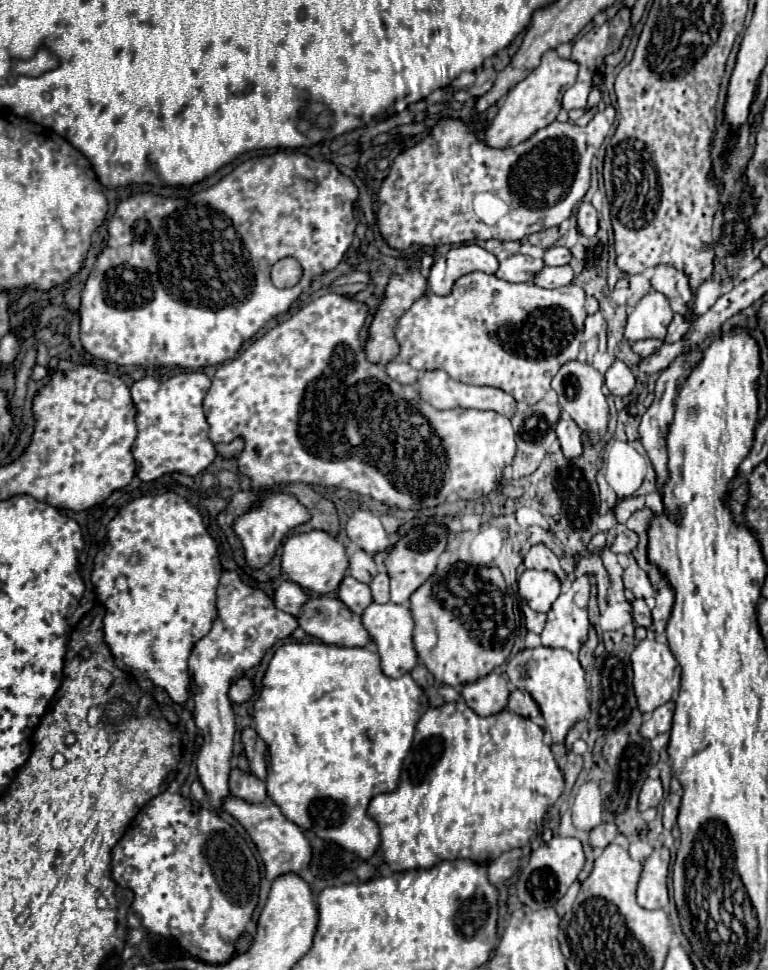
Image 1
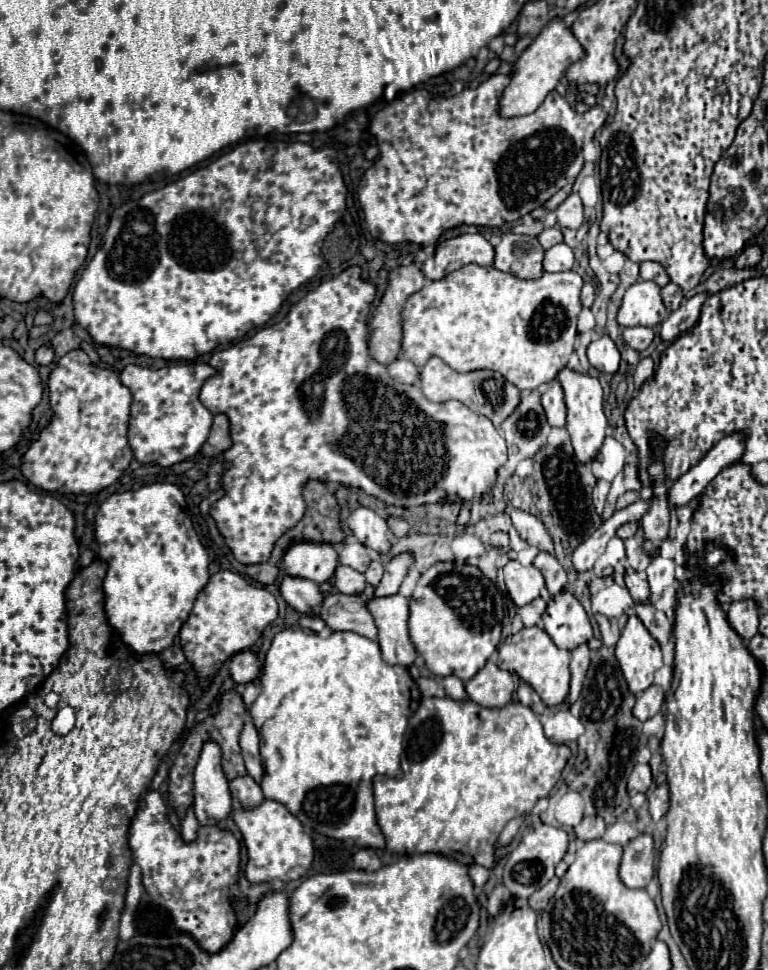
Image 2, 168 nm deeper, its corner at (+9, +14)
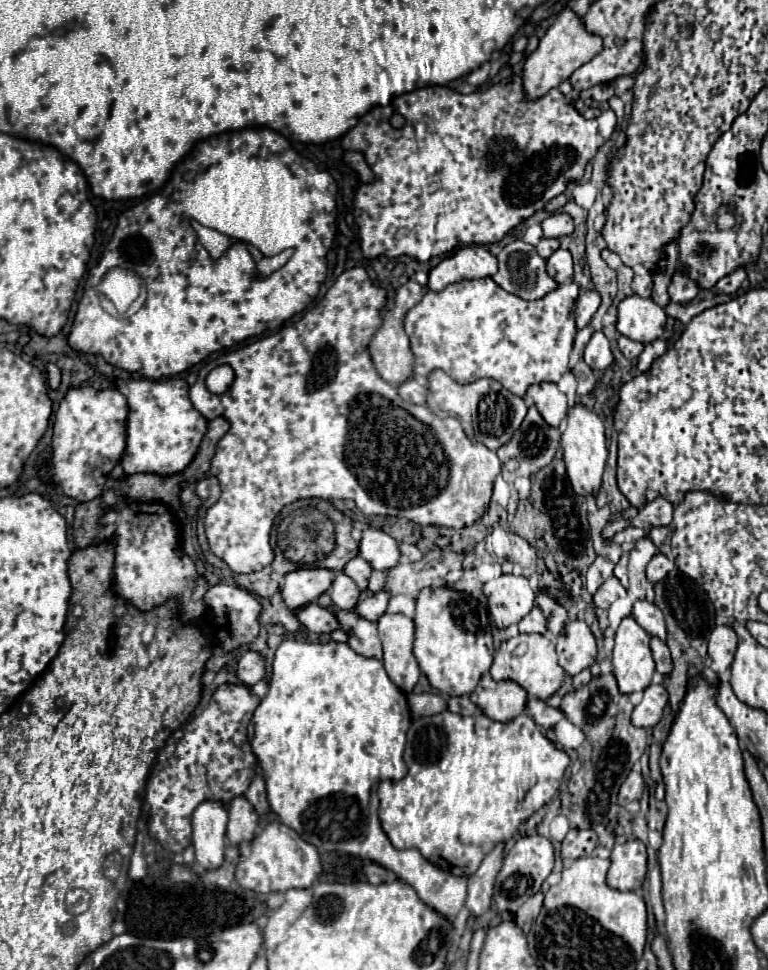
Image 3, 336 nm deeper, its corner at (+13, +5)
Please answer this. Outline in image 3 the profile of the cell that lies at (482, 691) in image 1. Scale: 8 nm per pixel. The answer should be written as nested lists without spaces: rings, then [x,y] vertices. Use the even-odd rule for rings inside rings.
[[[485,674],[471,694],[471,700],[493,720],[509,722],[525,710],[527,692],[513,680],[495,682],[489,674]]]

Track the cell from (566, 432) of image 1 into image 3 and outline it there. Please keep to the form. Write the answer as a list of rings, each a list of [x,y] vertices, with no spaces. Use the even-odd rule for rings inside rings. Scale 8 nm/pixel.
[[[541,382],[535,386],[529,386],[527,394],[533,398],[537,410],[545,418],[549,426],[561,426],[561,422],[567,418],[567,396],[559,392],[557,384],[553,382]]]

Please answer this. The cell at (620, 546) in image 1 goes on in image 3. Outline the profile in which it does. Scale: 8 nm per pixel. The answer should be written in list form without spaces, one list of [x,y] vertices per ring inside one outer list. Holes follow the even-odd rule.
[[[627,526],[627,530],[621,530],[613,536],[613,540],[617,544],[623,544],[623,542],[637,542],[639,538],[645,536],[645,530],[643,528],[635,528],[635,526]]]

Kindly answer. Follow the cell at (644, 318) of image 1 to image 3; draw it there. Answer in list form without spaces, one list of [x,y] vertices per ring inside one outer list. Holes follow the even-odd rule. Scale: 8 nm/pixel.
[[[637,294],[627,296],[619,302],[617,330],[641,344],[649,344],[663,336],[667,314],[651,298],[641,298]]]

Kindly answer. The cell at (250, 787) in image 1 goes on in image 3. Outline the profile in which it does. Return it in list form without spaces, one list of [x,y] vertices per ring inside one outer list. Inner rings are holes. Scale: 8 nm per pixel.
[[[237,796],[229,804],[229,824],[227,824],[227,840],[233,846],[241,842],[251,842],[255,838],[259,826],[259,816],[255,814],[253,806],[245,796]]]

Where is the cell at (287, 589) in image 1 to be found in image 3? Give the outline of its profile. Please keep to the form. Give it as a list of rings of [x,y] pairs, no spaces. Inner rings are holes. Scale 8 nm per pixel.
[[[317,602],[303,606],[301,610],[295,612],[295,616],[307,630],[317,634],[331,634],[333,630],[339,628],[339,620],[335,618],[335,614],[329,612],[327,608],[321,608]]]

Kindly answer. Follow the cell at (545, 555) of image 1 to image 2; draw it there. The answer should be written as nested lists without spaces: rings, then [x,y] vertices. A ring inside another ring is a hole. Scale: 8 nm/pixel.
[[[539,551],[539,555],[535,557],[533,565],[537,569],[541,569],[551,597],[557,595],[559,591],[563,591],[567,587],[567,573],[565,573],[565,569],[561,567],[561,563],[553,555],[549,555],[545,551]]]

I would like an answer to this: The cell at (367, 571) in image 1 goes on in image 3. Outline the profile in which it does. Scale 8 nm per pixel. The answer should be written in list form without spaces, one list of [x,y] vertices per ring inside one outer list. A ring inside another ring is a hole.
[[[355,556],[353,560],[349,560],[345,564],[345,570],[343,570],[349,578],[355,580],[355,584],[361,588],[361,590],[367,590],[367,580],[371,576],[371,566],[361,558],[361,556]]]

